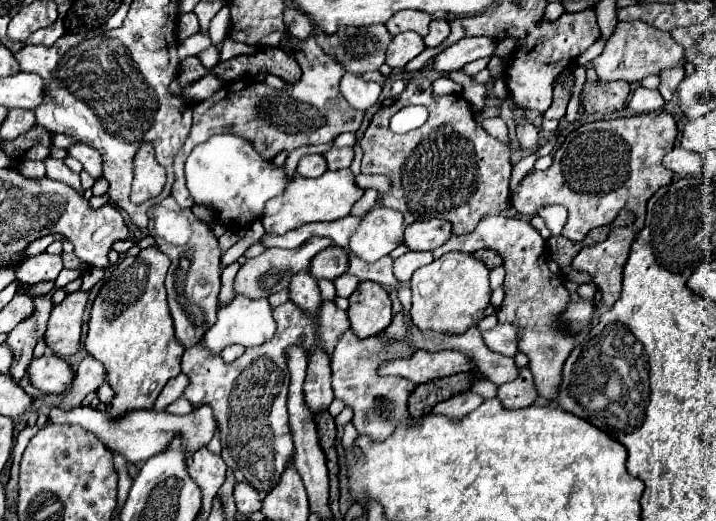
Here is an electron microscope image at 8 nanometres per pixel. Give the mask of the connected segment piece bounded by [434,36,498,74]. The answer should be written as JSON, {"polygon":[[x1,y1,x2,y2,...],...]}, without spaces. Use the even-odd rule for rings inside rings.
{"polygon":[[480,36,480,38,462,38,456,44,448,46,444,52,440,52,440,56,436,58,434,66,436,70,440,70,442,74,450,74,454,70,460,70,464,64,484,58,484,56,492,56,496,50,498,40,488,38,488,36]]}

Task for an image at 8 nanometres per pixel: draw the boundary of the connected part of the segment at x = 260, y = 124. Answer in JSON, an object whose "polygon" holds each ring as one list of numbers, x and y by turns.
{"polygon":[[301,46,300,51,294,55,303,71,300,82,296,82,294,86,288,86,284,90,276,90,276,88,270,88,270,86,262,86,260,82,256,82,256,84,230,82,224,88,226,94,214,94,212,98,202,100,202,102,198,102,194,106,194,124,192,124,192,130,190,130,184,146,178,150,178,154,174,158,176,180,174,180,174,186,172,186,172,198,178,202,180,208,192,208,194,206,194,202,190,200,190,194,188,194,188,190,184,186,184,162,186,162,186,156,190,154,190,150,198,142,208,140,214,134,224,134,224,132,238,134,238,136,242,136,246,140,252,140,252,144,258,148,258,152,262,154,262,158,274,158,280,150,288,150,290,152,294,148,306,146,306,144,328,144,338,134,342,134,342,132,356,132,360,128,364,112,350,108,350,104,346,104,346,100,338,92,338,82,340,82,340,78,344,76,346,70,336,60,332,60,328,54,324,54,322,48,318,48,318,66,312,66,312,68,316,68,316,72,304,72,304,46]]}

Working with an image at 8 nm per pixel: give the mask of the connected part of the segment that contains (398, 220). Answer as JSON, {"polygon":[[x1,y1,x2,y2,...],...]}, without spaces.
{"polygon":[[374,208,362,218,358,232,350,238,350,250,366,260,376,262,382,256,390,254,404,238,404,220,400,212,390,208]]}

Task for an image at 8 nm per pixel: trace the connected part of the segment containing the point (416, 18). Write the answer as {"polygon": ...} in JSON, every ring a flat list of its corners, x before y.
{"polygon":[[402,10,402,12,396,12,386,22,386,28,388,28,388,32,392,36,396,36,400,32,406,32,406,30,414,30,420,36,426,36,430,20,432,20,432,16,426,14,426,12,420,12,420,10]]}

